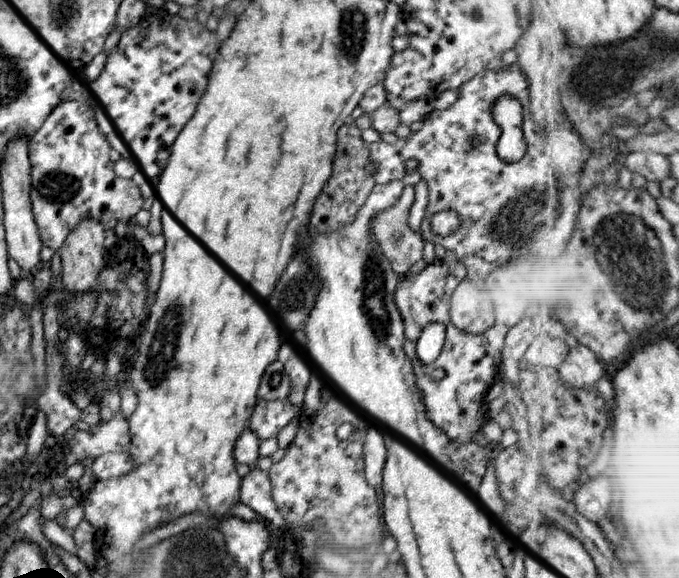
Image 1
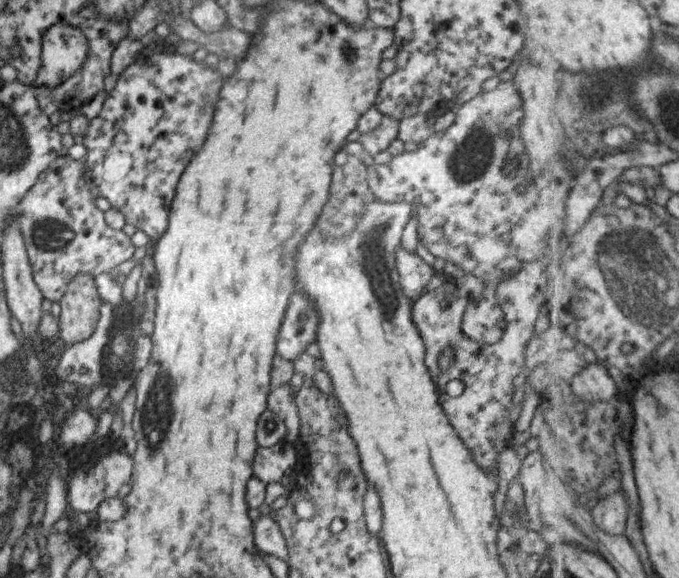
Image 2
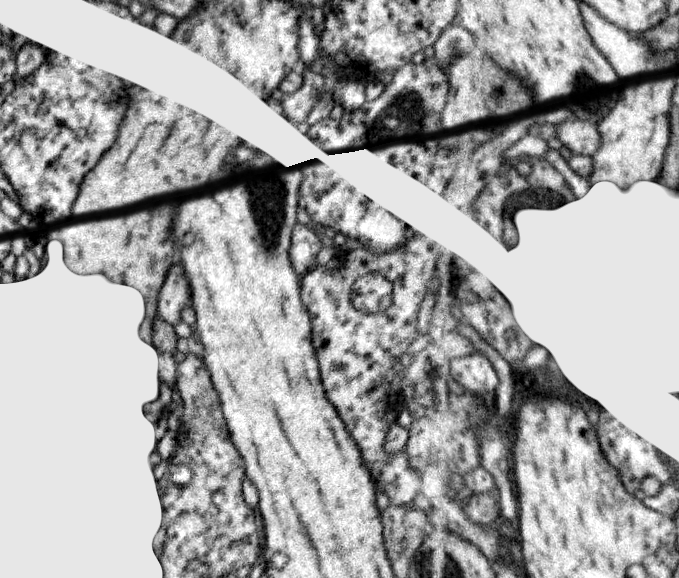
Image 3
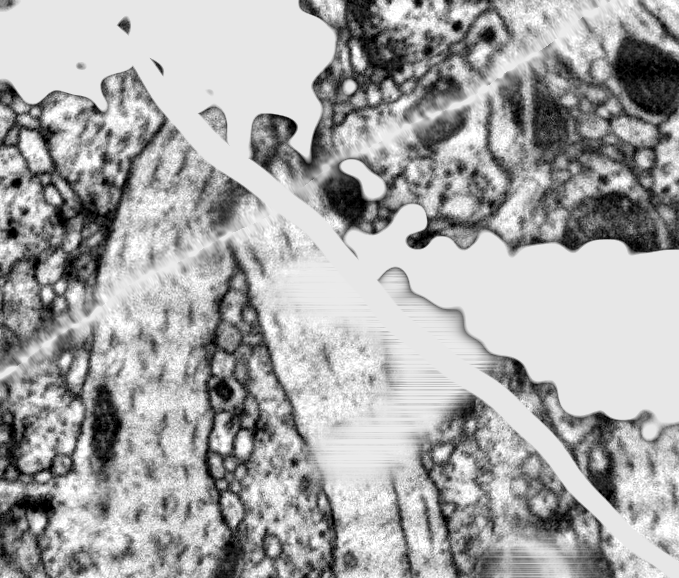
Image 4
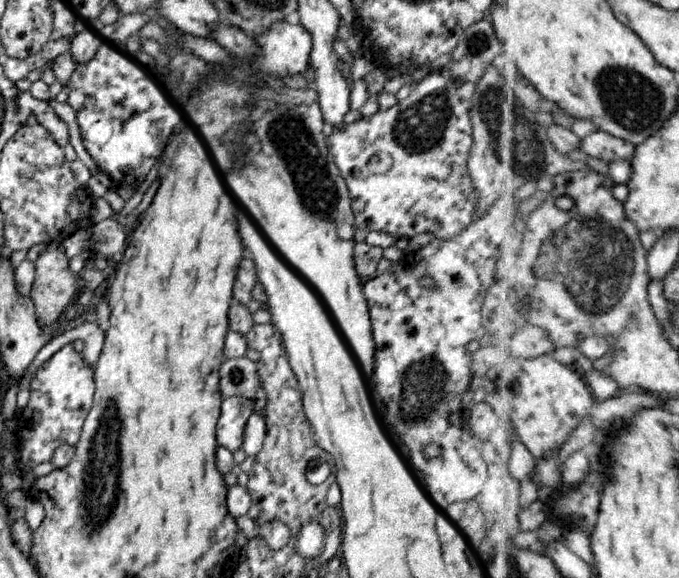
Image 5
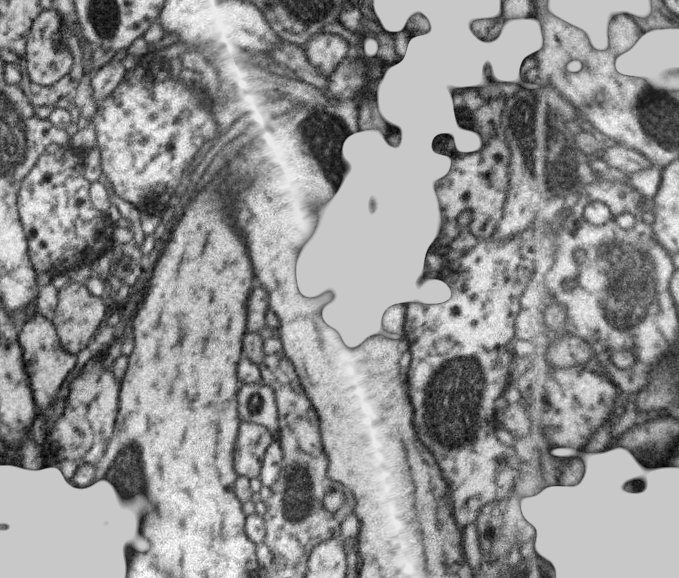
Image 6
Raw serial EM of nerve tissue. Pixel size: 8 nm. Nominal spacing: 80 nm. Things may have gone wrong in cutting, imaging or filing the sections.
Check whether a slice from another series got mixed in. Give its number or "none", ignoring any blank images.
none

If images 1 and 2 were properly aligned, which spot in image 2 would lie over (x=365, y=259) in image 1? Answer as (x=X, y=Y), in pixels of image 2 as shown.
(x=376, y=280)

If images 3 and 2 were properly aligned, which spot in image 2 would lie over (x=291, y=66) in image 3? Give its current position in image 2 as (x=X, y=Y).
(x=361, y=103)

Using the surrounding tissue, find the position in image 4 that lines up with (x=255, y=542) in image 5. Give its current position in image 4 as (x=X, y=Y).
(x=250, y=547)

